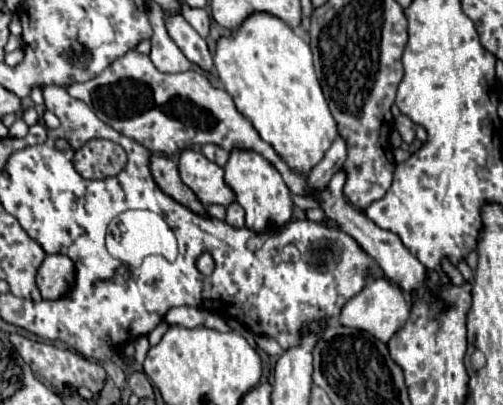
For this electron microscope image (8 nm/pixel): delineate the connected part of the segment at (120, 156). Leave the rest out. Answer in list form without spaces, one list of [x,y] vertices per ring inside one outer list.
[[[111,140],[87,142],[87,166],[77,166],[85,178],[117,176],[127,162],[123,148]]]

